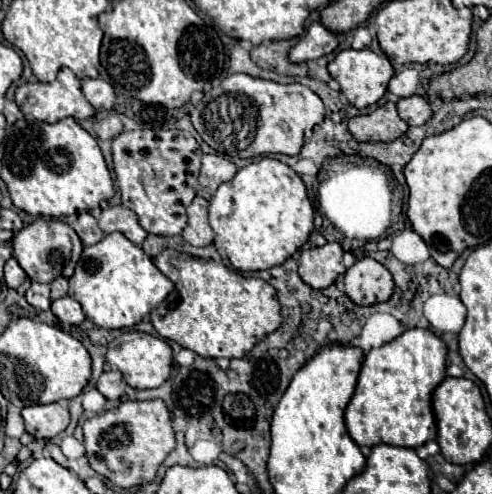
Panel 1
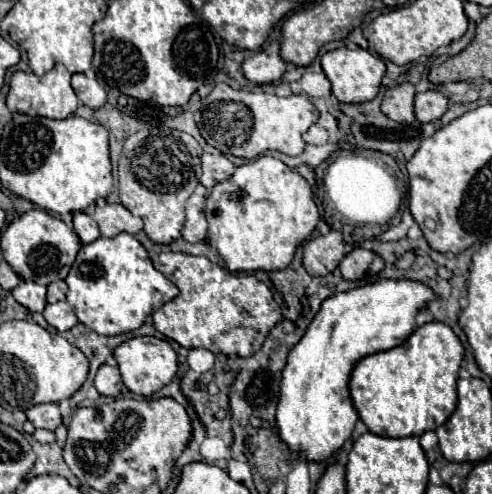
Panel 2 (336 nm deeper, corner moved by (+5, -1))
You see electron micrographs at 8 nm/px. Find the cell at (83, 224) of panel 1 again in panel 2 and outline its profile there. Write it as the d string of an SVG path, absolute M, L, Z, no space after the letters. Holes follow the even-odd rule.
M76 212L74 214L74 230L80 236L82 244L90 244L90 242L100 238L98 224L88 214L84 214L84 212Z

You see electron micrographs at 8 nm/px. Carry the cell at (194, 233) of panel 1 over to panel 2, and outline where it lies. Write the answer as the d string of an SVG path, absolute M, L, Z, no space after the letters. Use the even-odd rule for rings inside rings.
M198 184L194 194L188 198L186 204L186 222L182 230L182 238L188 242L202 242L208 234L208 222L204 216L204 202L206 202L208 190Z

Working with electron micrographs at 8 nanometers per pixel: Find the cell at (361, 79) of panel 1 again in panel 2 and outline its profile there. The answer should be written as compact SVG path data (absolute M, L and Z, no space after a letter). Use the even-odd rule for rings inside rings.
M346 46L326 52L322 56L322 70L332 84L332 94L340 102L348 102L348 104L364 104L364 102L376 98L376 94L380 90L380 80L386 72L384 60L380 56L376 56L368 50L362 50L362 48L350 50Z

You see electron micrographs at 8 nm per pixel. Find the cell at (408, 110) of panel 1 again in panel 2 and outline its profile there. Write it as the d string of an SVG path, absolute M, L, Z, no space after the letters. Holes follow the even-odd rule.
M438 90L416 94L414 112L420 122L434 122L448 110L448 98Z

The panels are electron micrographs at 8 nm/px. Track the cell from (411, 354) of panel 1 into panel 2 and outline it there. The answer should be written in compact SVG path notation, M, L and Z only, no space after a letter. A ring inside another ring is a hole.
M428 322L416 328L404 344L386 352L372 354L358 362L350 378L350 394L354 400L354 408L358 410L368 430L378 436L402 438L402 436L420 436L426 430L436 430L450 418L450 414L456 408L456 382L462 358L464 358L464 346L460 338L452 332L452 328L444 322Z

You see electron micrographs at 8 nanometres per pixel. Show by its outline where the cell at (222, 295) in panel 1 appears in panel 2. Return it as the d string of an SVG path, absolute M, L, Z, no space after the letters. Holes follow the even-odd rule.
M150 252L150 258L156 270L160 270L180 290L180 294L174 300L170 300L168 304L164 304L160 310L152 314L154 326L160 334L178 342L184 348L206 348L214 354L222 352L222 354L252 356L254 352L260 350L272 326L282 318L280 306L274 302L270 288L250 274L230 274L220 266L212 264L206 256L192 256L182 252L162 252L162 254Z

